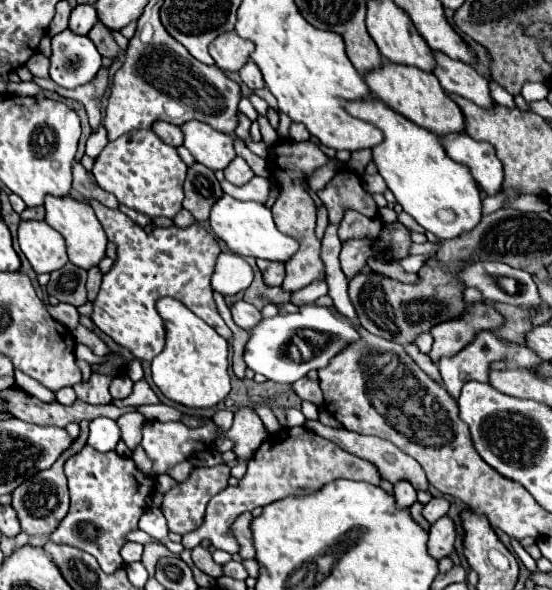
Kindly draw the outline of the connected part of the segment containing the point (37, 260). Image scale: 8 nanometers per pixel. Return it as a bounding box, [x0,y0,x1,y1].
[19,220,67,274]

